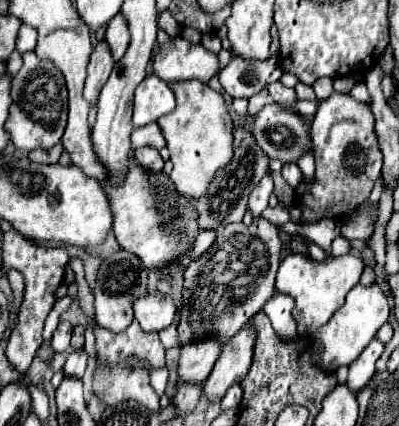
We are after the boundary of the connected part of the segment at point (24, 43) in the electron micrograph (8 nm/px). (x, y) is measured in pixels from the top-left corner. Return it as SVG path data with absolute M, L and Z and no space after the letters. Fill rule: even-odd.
M23 24L19 28L19 36L17 36L17 52L31 52L37 46L37 30Z

